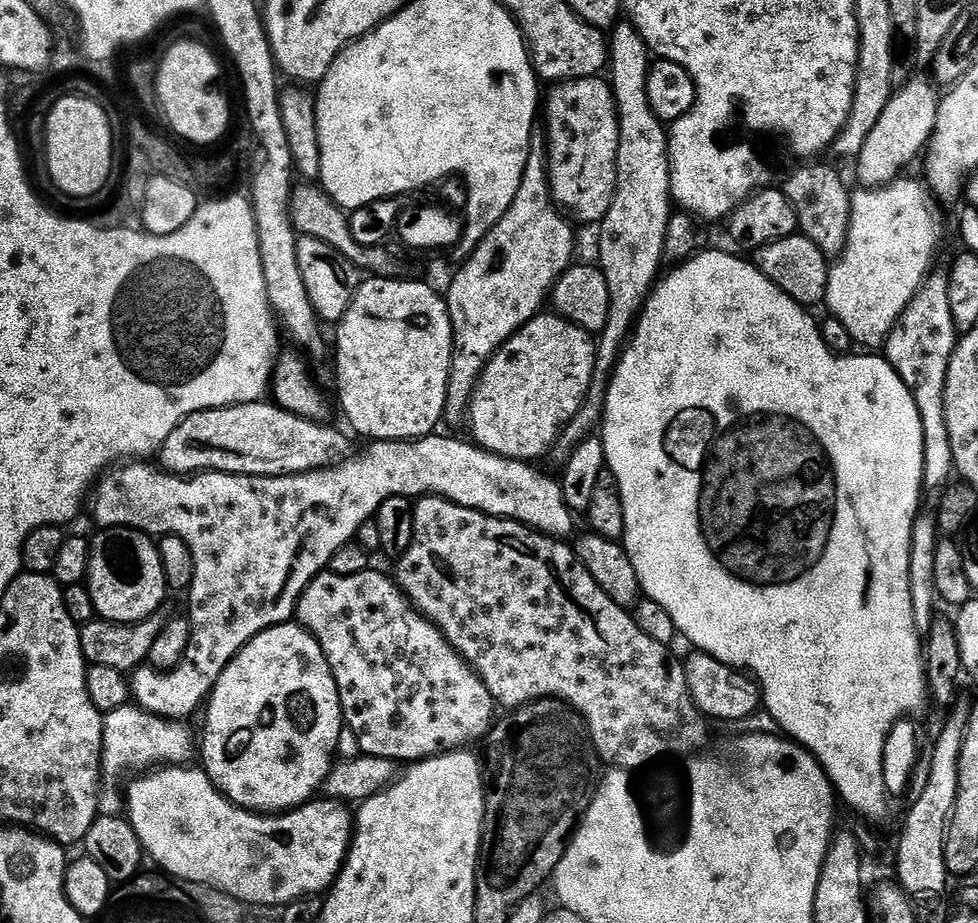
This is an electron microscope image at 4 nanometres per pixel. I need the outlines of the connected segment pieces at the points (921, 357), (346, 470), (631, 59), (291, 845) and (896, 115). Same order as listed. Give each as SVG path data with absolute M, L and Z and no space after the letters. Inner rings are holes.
M933 271L925 280L906 310L896 319L882 349L889 366L902 378L918 406L924 439L924 488L943 489L953 479L956 463L950 450L950 434L946 430L946 370L958 343L954 318L950 314L948 278L943 271Z
M440 435L422 436L418 440L378 440L369 443L367 445L369 448L362 449L357 456L352 454L337 464L328 465L327 468L318 468L313 472L299 472L293 476L231 476L230 473L205 471L193 475L191 478L185 478L183 475L173 475L156 466L151 468L148 462L132 462L127 466L120 466L115 470L109 471L94 488L94 496L96 492L96 520L100 523L99 527L101 529L134 528L138 532L148 533L153 538L180 536L190 546L192 557L194 558L192 587L186 593L186 599L188 599L188 613L186 613L186 616L192 626L190 646L177 668L157 670L151 666L141 666L135 669L130 676L133 701L139 707L145 708L150 714L163 716L169 720L188 718L184 716L198 711L199 708L201 711L202 705L211 697L222 670L226 670L226 666L230 661L259 632L272 628L275 624L289 623L295 617L296 605L300 603L300 596L308 588L308 584L331 565L334 554L338 554L338 550L342 550L342 546L351 544L357 539L360 529L375 517L377 510L382 506L382 502L386 502L386 498L391 496L407 496L409 498L423 498L427 495L443 496L445 500L454 502L458 506L473 508L479 512L484 512L488 516L501 516L504 520L517 520L519 524L525 524L528 528L535 528L537 532L543 532L545 536L568 538L568 535L572 532L572 519L574 519L574 516L568 505L565 504L564 491L561 490L559 483L555 479L551 480L550 477L543 476L536 469L536 466L531 463L522 460L511 460L505 456L495 456L493 452L488 452L467 439L465 439L466 441L455 440L452 436Z
M630 22L617 23L610 32L610 83L620 115L620 146L616 173L616 197L604 219L599 221L600 260L598 267L610 286L610 318L598 336L596 372L584 407L575 416L554 445L560 458L571 456L573 450L589 435L592 427L601 423L604 414L604 396L608 381L620 359L630 333L638 323L644 304L652 294L661 275L660 264L665 263L664 239L668 218L674 211L670 170L668 169L668 128L659 120L648 101L646 82L650 67L650 53L646 42Z
M168 766L163 770L153 771L145 780L136 781L128 790L128 812L127 819L130 821L132 829L138 834L140 845L143 846L145 853L156 864L161 864L166 871L178 879L184 880L188 884L205 884L208 887L214 887L219 891L239 900L242 905L250 904L277 904L283 906L290 903L291 900L300 900L303 896L315 896L324 894L336 883L336 877L340 875L340 870L344 866L344 861L348 854L348 849L352 846L352 837L354 835L354 816L347 803L333 800L331 798L313 799L311 802L301 804L299 808L291 809L283 814L257 814L249 809L240 808L233 804L215 784L212 783L208 773L199 767L193 766Z
M927 79L915 80L903 85L893 95L886 110L882 110L882 118L878 118L874 130L870 130L866 146L862 146L860 155L855 157L856 176L864 183L861 185L865 189L883 188L893 183L903 173L900 171L928 147L928 140L932 136L936 121L938 92Z

